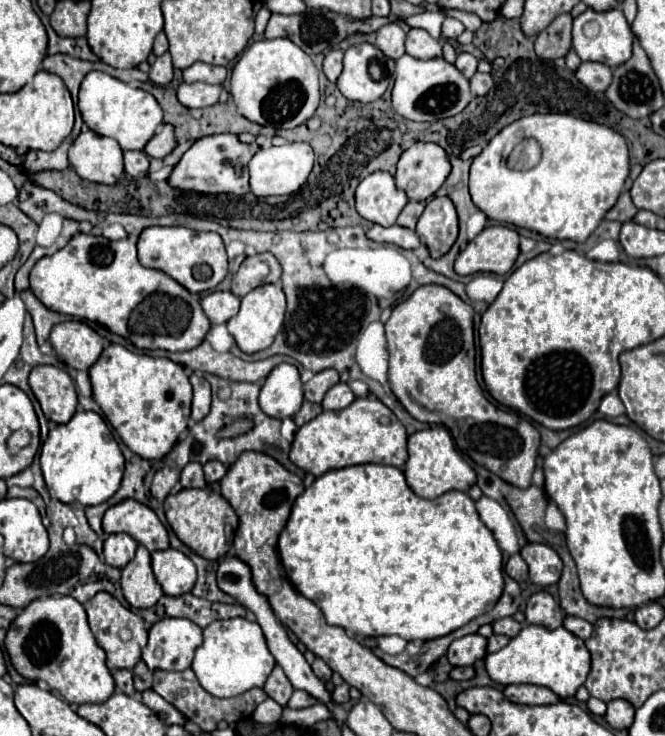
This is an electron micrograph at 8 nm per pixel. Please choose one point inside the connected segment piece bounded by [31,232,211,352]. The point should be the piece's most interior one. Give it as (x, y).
(98, 280)

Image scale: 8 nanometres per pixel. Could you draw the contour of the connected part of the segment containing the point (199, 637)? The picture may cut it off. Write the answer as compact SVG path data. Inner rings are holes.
M163 618L155 622L148 631L147 646L141 651L141 660L149 670L185 670L193 662L195 650L203 642L203 630L187 618Z

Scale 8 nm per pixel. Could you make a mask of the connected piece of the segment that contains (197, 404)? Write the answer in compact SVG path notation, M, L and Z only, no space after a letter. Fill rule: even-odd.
M193 374L189 380L191 380L191 386L193 386L191 418L195 422L199 422L199 420L203 420L209 414L209 408L211 408L211 386L201 374Z

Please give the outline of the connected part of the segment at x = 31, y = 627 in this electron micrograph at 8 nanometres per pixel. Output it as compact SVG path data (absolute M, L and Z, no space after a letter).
M73 596L33 600L11 622L5 636L5 648L21 676L33 682L43 680L69 704L105 702L115 692L113 676L105 666L105 652L97 646L87 624L87 614Z

